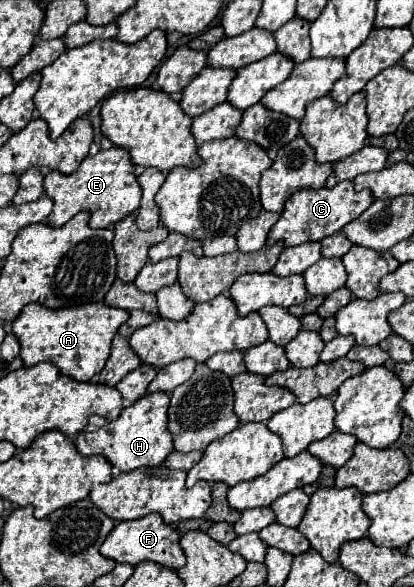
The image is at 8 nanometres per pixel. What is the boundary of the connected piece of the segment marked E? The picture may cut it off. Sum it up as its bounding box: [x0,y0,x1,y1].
[45,147,141,227]

